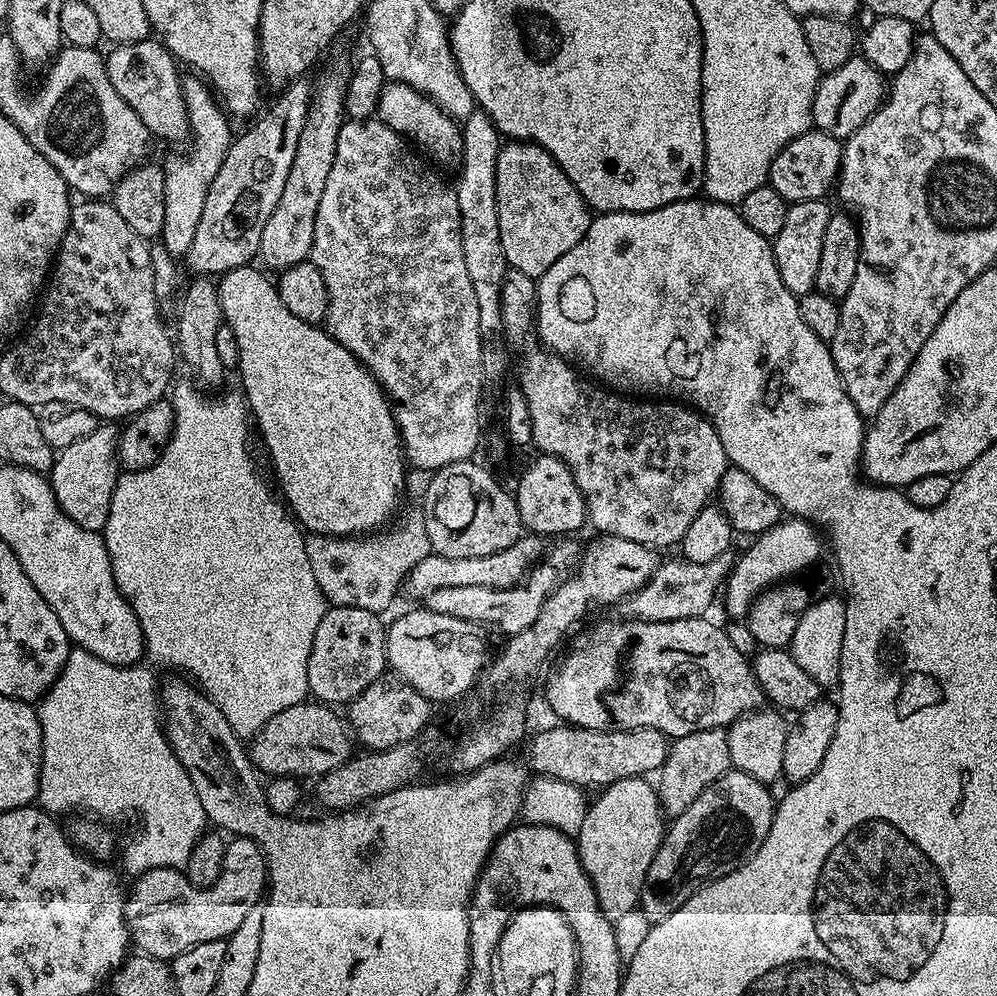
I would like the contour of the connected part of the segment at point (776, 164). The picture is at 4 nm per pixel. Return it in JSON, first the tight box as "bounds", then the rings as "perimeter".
{"bounds":[768,130,844,204],"perimeter":[[[809,130],[794,138],[774,158],[768,171],[768,183],[789,204],[823,200],[828,191],[837,187],[840,179],[840,163],[844,145],[838,139],[825,132]]]}

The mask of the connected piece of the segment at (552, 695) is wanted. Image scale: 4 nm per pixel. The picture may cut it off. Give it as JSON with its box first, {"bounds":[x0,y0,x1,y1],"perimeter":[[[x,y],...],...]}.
{"bounds":[548,616,766,738],"perimeter":[[[704,616],[694,618],[678,618],[670,622],[650,622],[639,618],[621,619],[621,624],[600,624],[592,632],[592,648],[580,648],[572,656],[572,664],[564,668],[548,684],[548,704],[556,716],[561,716],[563,723],[578,728],[590,730],[615,730],[617,728],[657,728],[662,735],[675,738],[694,734],[698,730],[710,730],[711,728],[724,728],[732,724],[739,716],[745,716],[748,712],[763,709],[766,697],[762,686],[758,686],[756,676],[752,673],[752,665],[749,657],[738,652],[737,647],[730,642],[725,629],[719,624],[711,624]]]}

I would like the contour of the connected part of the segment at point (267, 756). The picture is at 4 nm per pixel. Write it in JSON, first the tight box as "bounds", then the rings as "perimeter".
{"bounds":[250,702,354,778],"perimeter":[[[305,702],[290,706],[290,710],[282,710],[282,714],[274,714],[262,726],[262,730],[251,737],[250,755],[253,764],[261,773],[269,772],[269,777],[295,776],[319,778],[330,770],[342,766],[354,755],[354,737],[341,713],[329,705],[319,702]]]}

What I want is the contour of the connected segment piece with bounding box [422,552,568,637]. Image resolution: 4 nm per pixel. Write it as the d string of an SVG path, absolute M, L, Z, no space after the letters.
M560 552L552 564L537 563L513 588L491 588L490 586L444 586L423 597L423 607L434 614L450 614L450 618L462 618L489 629L497 628L505 637L522 634L522 630L532 627L532 623L542 610L546 598L556 589L562 579L560 568L566 567L568 556Z

